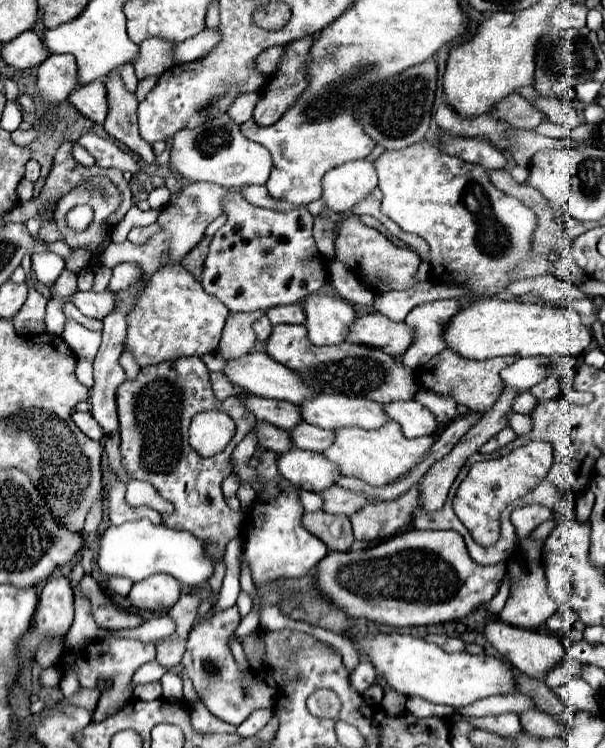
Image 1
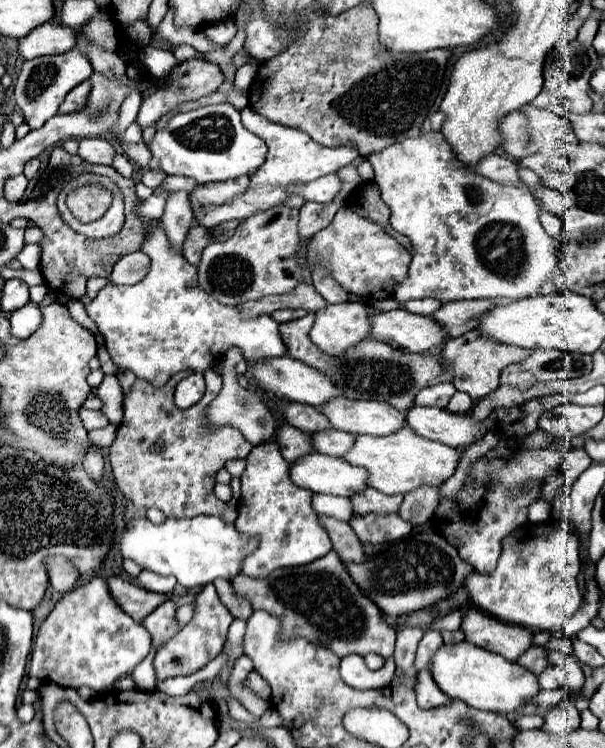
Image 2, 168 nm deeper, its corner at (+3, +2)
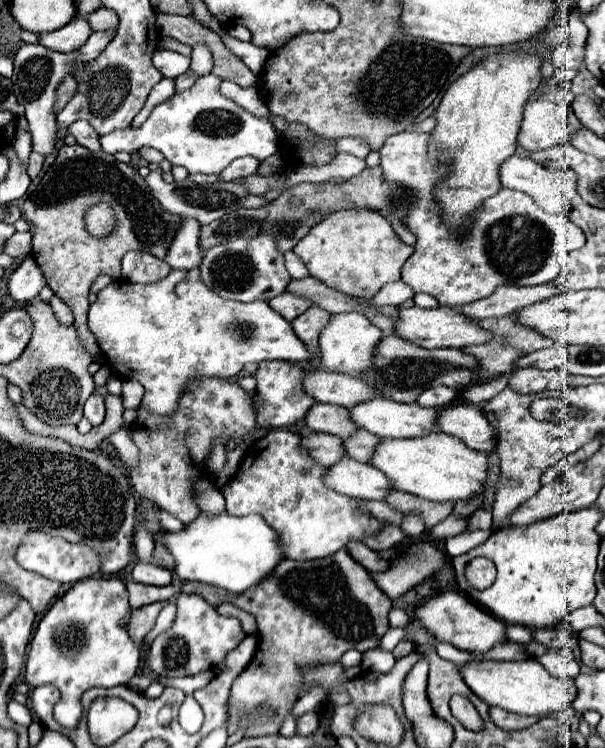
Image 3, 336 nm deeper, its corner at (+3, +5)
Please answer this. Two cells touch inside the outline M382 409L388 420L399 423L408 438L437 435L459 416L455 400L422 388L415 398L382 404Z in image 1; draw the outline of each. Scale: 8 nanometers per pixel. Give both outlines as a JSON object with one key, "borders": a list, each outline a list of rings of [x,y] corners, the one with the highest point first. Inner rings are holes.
{"borders":[[[[420,388],[420,391],[415,394],[415,398],[420,405],[433,413],[439,429],[446,428],[459,416],[455,400],[451,397],[442,397],[431,390]]],[[[416,398],[382,404],[382,409],[388,416],[388,420],[399,423],[405,437],[432,436],[437,435],[440,431],[433,413],[420,405]]]]}

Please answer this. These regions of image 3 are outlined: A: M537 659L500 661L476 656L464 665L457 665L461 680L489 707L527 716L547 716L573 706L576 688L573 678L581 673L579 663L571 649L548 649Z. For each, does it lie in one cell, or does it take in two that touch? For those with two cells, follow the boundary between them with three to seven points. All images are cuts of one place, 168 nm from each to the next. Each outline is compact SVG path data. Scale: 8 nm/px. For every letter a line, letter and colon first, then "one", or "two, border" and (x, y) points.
A: two, border (537, 658), (537, 661), (554, 677), (570, 677), (572, 679)

